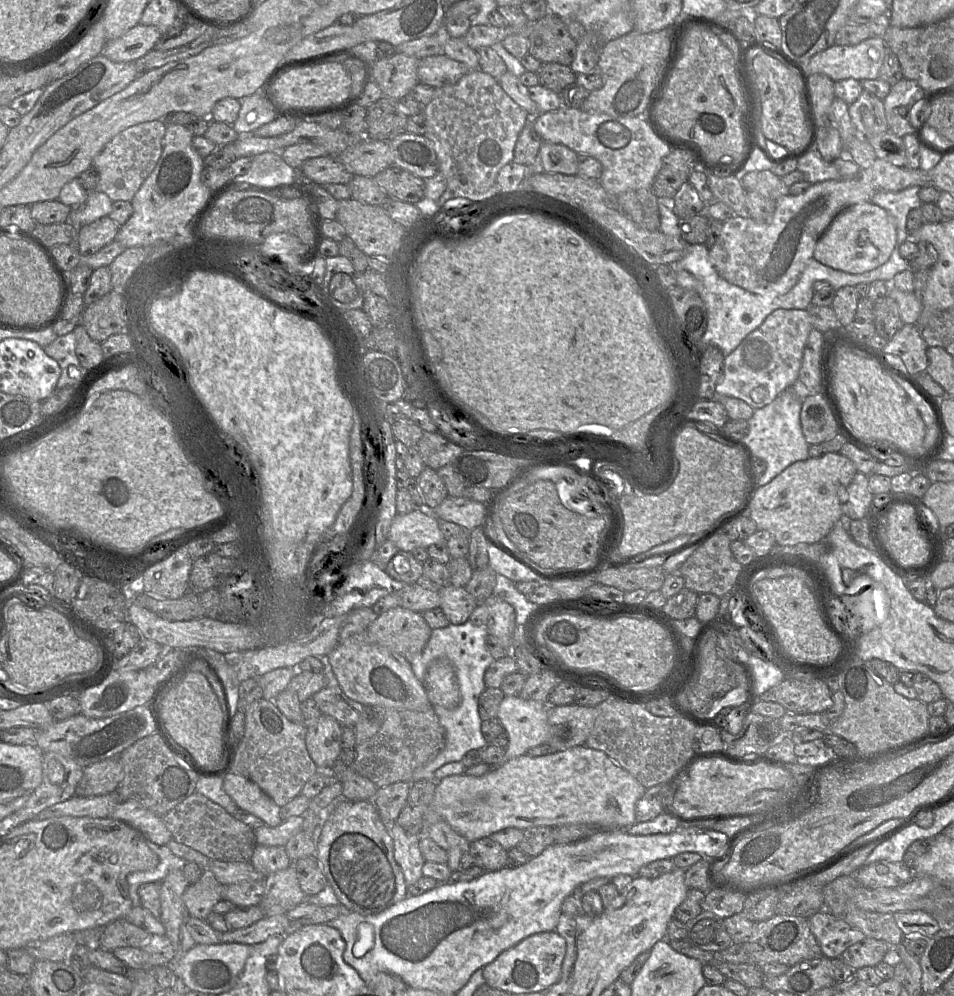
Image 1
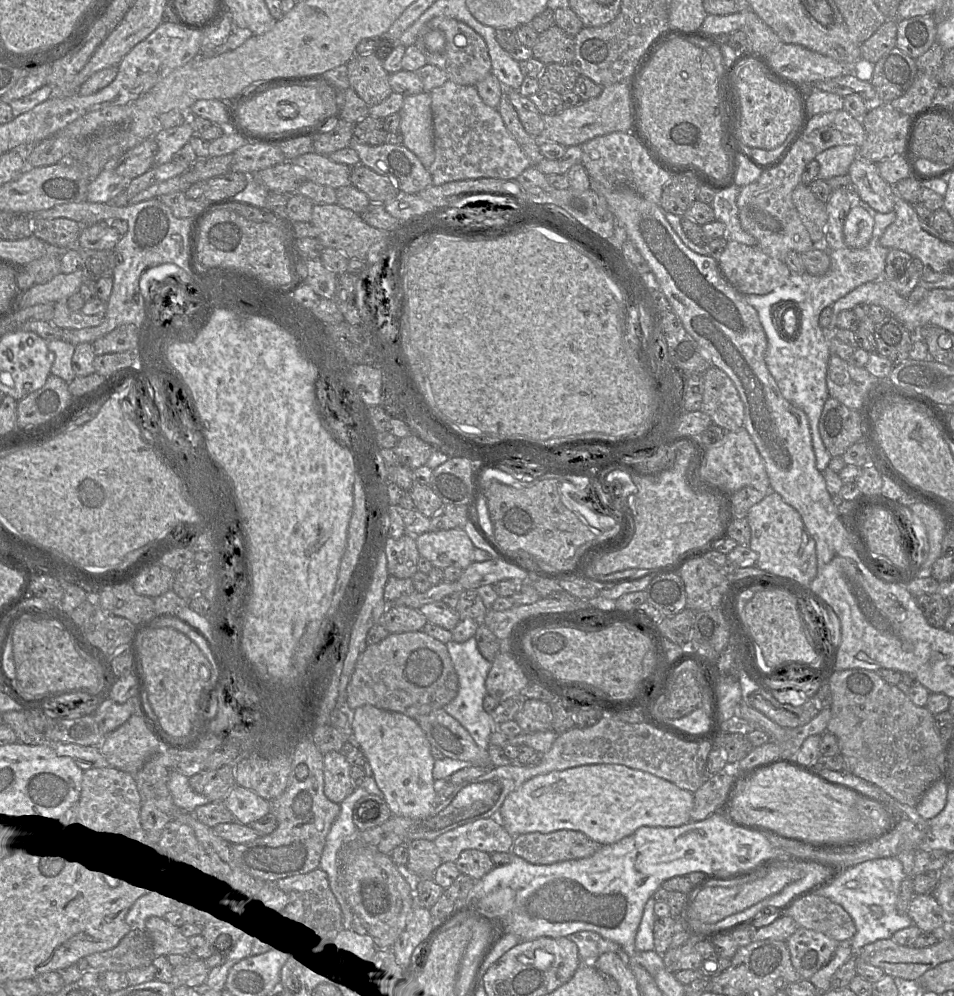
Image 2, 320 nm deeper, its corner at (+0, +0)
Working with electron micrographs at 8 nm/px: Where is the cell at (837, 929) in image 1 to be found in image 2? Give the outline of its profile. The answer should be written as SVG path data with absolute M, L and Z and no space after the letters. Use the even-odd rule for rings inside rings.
M799 927L787 940L793 967L802 979L815 974L839 946L850 946L851 940L837 941L826 935Z

